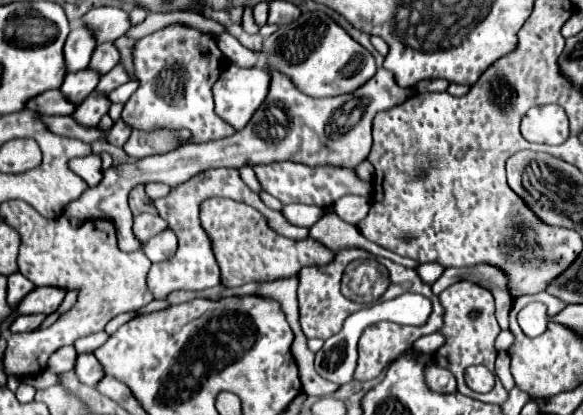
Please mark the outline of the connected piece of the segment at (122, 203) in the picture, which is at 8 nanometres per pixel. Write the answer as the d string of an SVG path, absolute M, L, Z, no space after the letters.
M267 69L271 75L271 85L269 85L269 93L267 99L263 101L263 105L253 113L251 121L245 125L245 129L233 133L231 137L225 139L215 139L215 141L207 141L207 143L187 143L171 153L165 155L151 155L145 159L139 159L135 163L125 163L125 165L117 165L117 167L109 167L103 173L103 181L93 187L87 189L79 199L75 199L73 203L67 205L65 215L87 221L87 219L109 219L115 229L117 229L117 239L119 239L119 247L123 251L135 251L139 249L139 241L135 241L133 237L133 215L129 211L127 205L127 195L129 191L139 185L139 183L165 183L165 185L179 185L183 181L189 181L191 177L195 177L197 173L203 173L207 169L215 169L215 167L245 167L245 165L259 165L259 163L273 163L273 161L291 161L305 163L311 167L315 165L341 165L341 167L357 167L361 161L367 159L369 151L371 151L371 121L379 111L387 111L399 103L403 103L413 94L411 89L399 87L393 79L393 75L387 69L379 69L371 81L367 81L365 85L361 85L361 89L349 93L349 95L339 95L339 97L329 97L329 99L315 99L309 97L305 93L301 93L293 81L289 77L285 77L283 73L275 71L275 69Z

